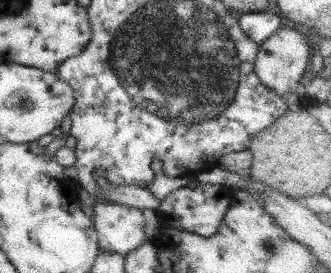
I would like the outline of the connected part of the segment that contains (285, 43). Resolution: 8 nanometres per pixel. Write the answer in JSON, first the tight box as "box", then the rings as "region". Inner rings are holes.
{"box":[254,24,310,98],"region":[[[284,24],[279,27],[265,42],[258,45],[258,52],[254,60],[255,76],[261,84],[281,98],[283,94],[291,94],[300,89],[300,78],[309,67],[310,51],[307,39],[303,35],[305,29]]]}

